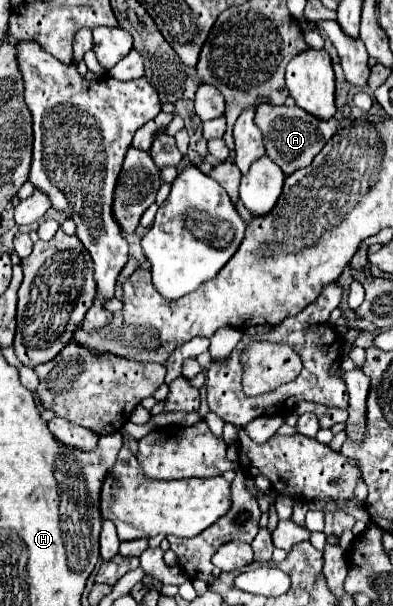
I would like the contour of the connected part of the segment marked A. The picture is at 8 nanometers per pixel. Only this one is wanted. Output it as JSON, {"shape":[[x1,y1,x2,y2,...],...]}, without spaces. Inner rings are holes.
{"shape":[[263,104,255,112,255,124,263,132,263,142,267,156,283,170,285,176,293,174,295,170,309,166,313,156,331,140,331,136,337,132,339,122,335,118,331,120,321,120,311,116,299,106,287,108,287,106,273,106,273,104]]}

